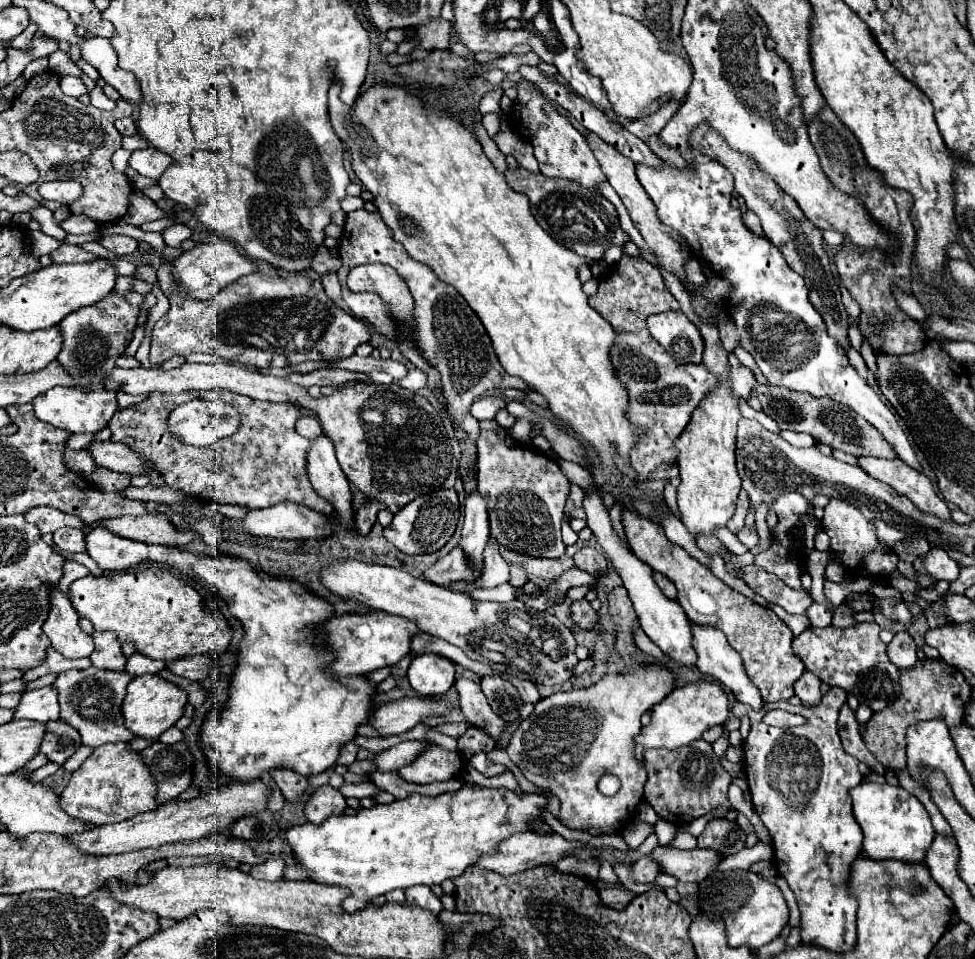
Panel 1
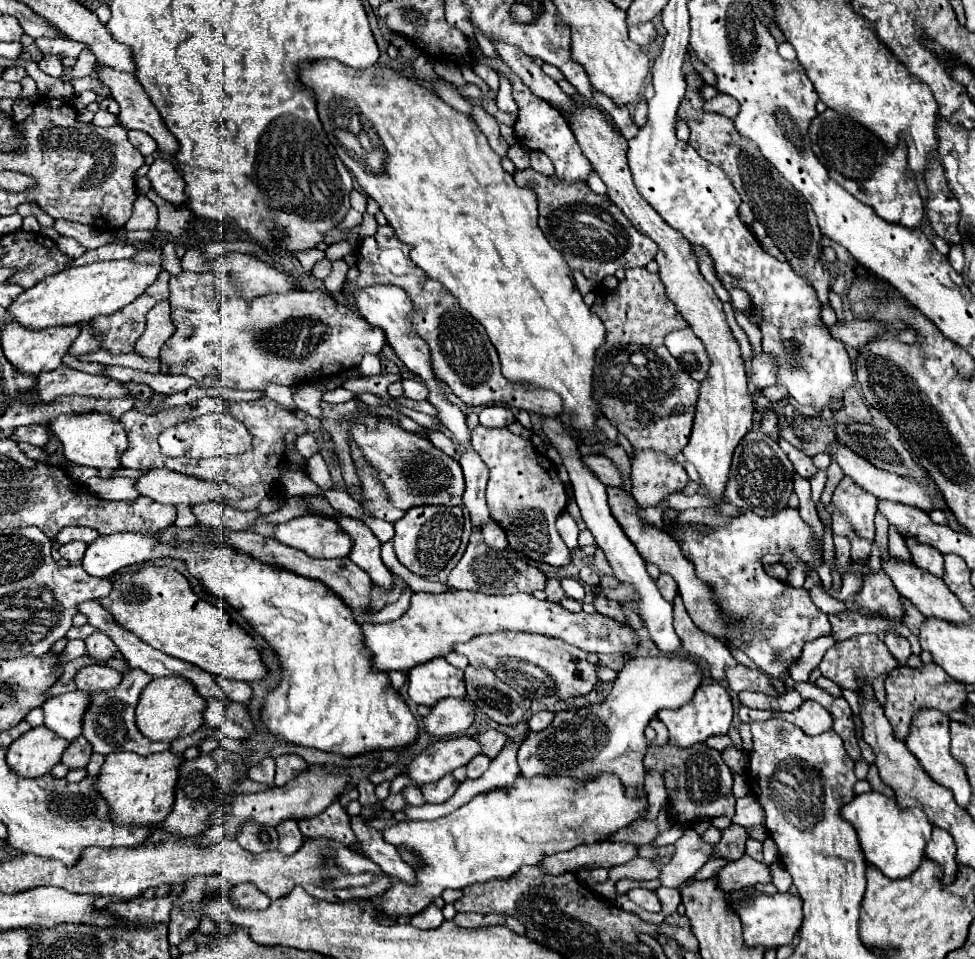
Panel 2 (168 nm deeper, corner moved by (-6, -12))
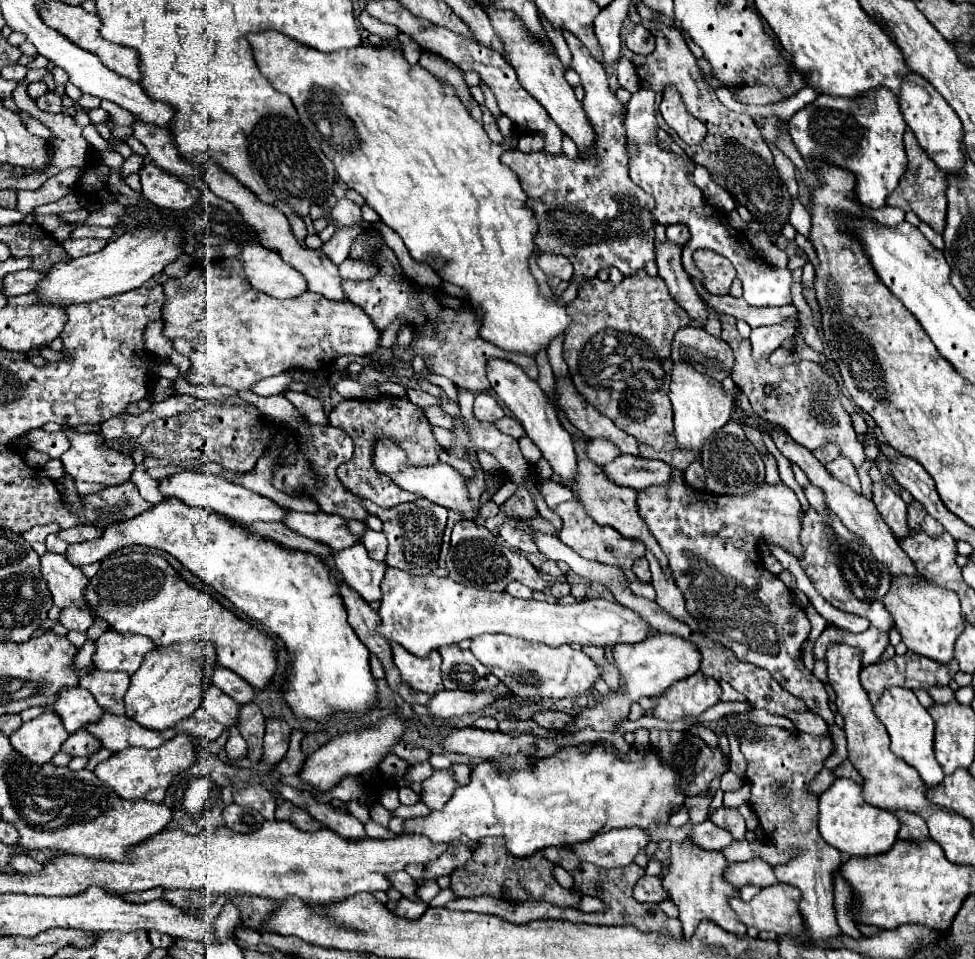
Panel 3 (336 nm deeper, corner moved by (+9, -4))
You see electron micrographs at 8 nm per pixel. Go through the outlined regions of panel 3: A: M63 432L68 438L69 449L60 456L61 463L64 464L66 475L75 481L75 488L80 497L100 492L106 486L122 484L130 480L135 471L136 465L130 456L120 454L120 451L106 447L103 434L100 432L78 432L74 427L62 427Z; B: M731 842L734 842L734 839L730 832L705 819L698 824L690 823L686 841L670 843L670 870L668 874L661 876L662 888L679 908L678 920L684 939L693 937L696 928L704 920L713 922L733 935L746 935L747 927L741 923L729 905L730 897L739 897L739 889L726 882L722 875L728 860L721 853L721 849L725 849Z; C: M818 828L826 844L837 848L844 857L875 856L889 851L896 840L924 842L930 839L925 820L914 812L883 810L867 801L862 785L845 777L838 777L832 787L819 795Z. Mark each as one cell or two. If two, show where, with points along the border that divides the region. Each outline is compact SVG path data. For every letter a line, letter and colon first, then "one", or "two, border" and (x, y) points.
A: two, border (75, 481), (94, 481), (100, 482), (105, 486)
B: two, border (686, 841), (703, 849), (720, 851)
C: two, border (894, 812), (900, 820), (900, 827), (897, 832), (898, 838)

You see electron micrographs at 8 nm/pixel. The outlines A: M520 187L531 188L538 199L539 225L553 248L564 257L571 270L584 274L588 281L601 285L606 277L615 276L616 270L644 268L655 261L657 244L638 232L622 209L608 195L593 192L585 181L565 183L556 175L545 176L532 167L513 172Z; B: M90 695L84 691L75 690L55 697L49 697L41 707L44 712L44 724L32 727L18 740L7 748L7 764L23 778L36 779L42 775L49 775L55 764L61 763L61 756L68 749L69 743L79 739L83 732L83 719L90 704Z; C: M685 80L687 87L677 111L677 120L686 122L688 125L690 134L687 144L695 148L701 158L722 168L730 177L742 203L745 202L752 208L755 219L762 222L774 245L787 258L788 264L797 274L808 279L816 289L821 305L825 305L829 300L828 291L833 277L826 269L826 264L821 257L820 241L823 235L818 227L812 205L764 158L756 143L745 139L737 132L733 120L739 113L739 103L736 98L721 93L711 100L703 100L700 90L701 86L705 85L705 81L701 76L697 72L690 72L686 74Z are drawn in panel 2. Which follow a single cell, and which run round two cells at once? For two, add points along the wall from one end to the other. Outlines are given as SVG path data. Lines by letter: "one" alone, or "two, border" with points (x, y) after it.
A: one
B: two, border (43, 725), (49, 727), (57, 735), (64, 737), (69, 742)
C: two, border (705, 100), (702, 106), (706, 110), (732, 118)

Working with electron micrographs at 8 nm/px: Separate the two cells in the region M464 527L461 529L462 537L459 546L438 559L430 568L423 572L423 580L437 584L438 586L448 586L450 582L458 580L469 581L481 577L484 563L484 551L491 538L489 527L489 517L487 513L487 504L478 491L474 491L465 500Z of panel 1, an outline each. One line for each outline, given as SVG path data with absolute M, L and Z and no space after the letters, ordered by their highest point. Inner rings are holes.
M474 491L465 500L464 527L459 547L468 561L468 567L481 577L484 563L484 551L491 538L487 504L478 491Z
M456 546L423 572L421 578L438 586L448 586L450 582L458 582L458 580L471 583L478 577L476 572L468 567L468 561L463 550Z

